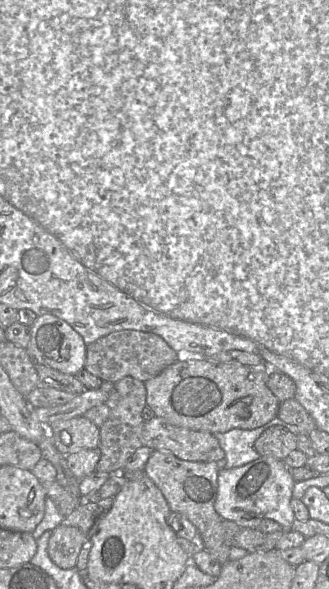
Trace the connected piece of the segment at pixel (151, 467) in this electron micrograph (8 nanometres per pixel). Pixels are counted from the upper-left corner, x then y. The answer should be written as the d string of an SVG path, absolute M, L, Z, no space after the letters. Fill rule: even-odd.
M153 450L148 458L144 473L159 488L172 512L182 513L198 530L208 552L221 565L229 560L232 546L227 541L224 520L215 511L218 492L218 472L216 462L186 461L179 459L170 451Z

